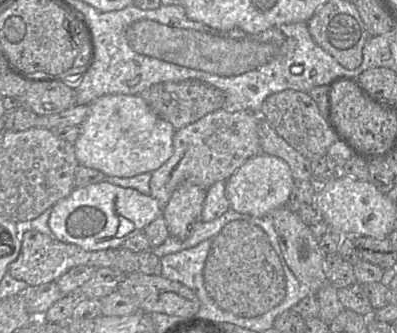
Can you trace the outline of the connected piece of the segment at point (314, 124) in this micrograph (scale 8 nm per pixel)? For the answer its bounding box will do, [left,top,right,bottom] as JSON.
[260,90,336,160]

